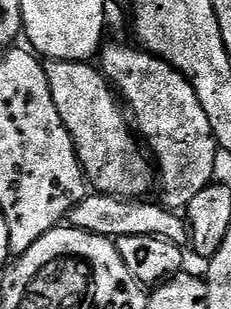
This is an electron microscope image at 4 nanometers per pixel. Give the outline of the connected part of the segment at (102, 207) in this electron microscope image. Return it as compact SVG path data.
M88 193L85 194L84 200L73 209L70 223L79 231L85 231L91 235L111 237L113 240L122 237L153 235L154 237L162 237L171 243L187 244L190 239L190 228L185 216L159 202L156 202L157 204L148 202L138 199L119 199L113 195Z

